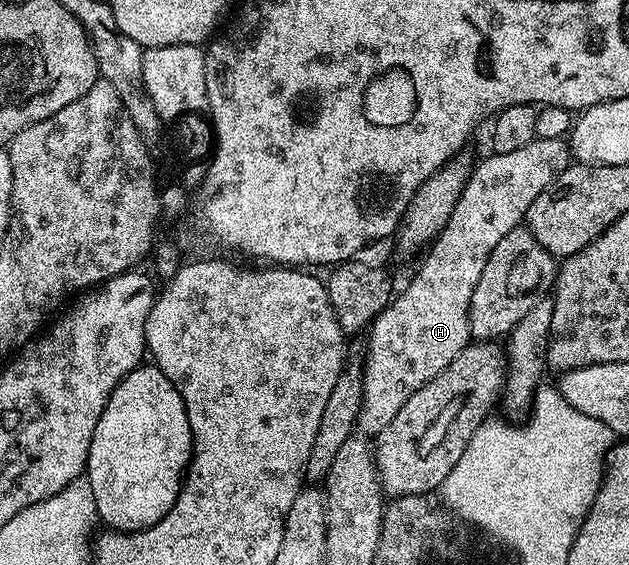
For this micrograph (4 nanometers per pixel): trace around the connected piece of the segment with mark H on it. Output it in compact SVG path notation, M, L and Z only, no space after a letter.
M538 138L525 144L515 152L505 154L489 153L475 163L472 174L468 177L466 188L462 188L462 196L458 196L458 204L454 204L454 212L450 212L450 220L440 229L435 241L427 247L423 255L424 263L416 270L416 275L408 282L404 291L393 297L390 305L373 320L366 334L366 353L364 363L364 403L360 409L358 430L361 435L375 436L398 416L402 404L418 392L438 372L447 368L458 355L468 347L472 338L470 328L470 296L474 296L474 288L482 276L482 268L486 268L486 260L490 260L490 252L500 243L502 236L524 222L526 212L534 200L538 200L538 192L542 192L559 174L570 165L570 146L564 138Z

